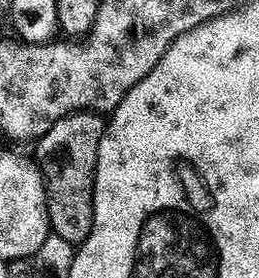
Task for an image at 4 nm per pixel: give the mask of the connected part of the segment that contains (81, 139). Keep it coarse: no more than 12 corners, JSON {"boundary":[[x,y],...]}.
{"boundary":[[78,111],[34,142],[50,232],[93,231],[104,118]]}

